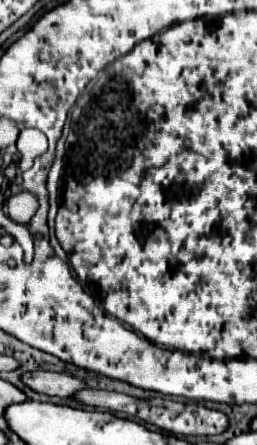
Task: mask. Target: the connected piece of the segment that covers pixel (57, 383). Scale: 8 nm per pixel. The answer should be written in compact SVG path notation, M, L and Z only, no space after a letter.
M45 370L25 372L21 376L21 382L35 392L47 396L61 396L61 398L71 398L77 390L87 388L87 384L75 376L61 374L61 372L45 372Z

